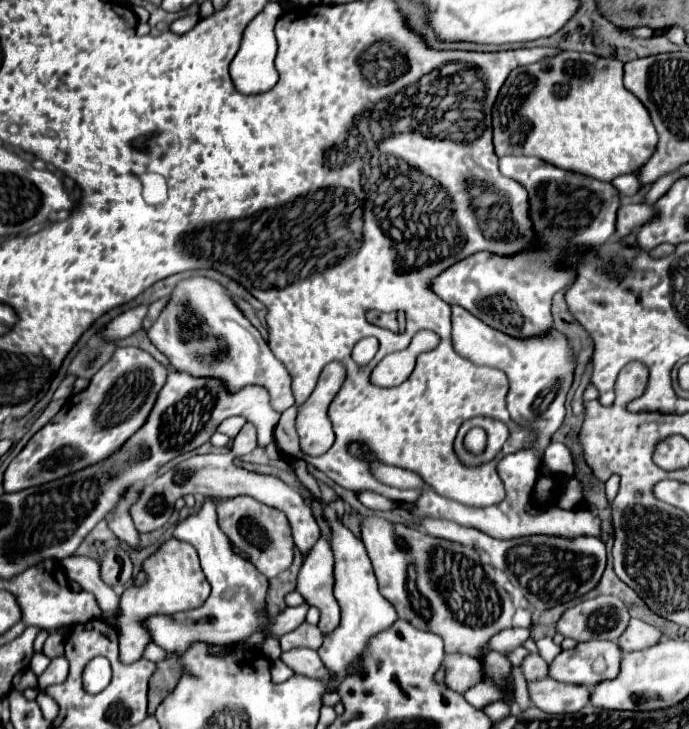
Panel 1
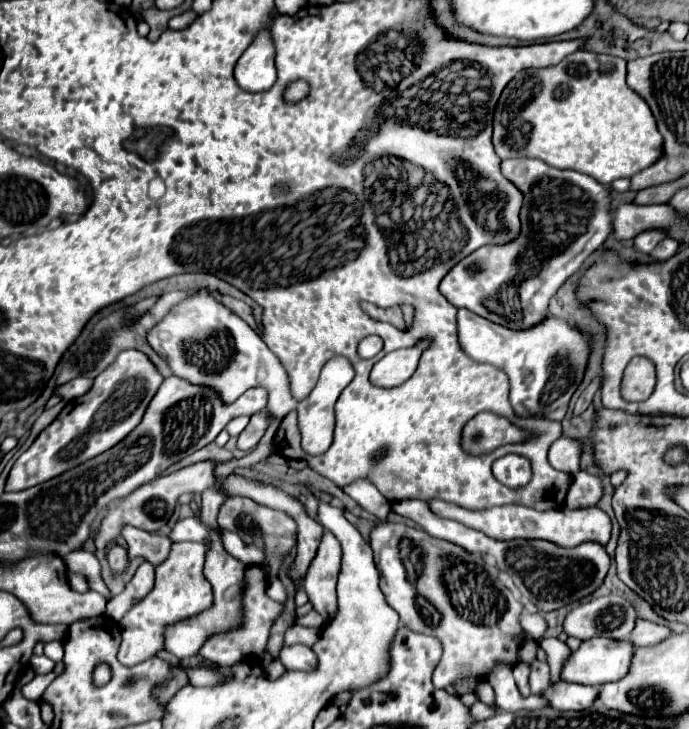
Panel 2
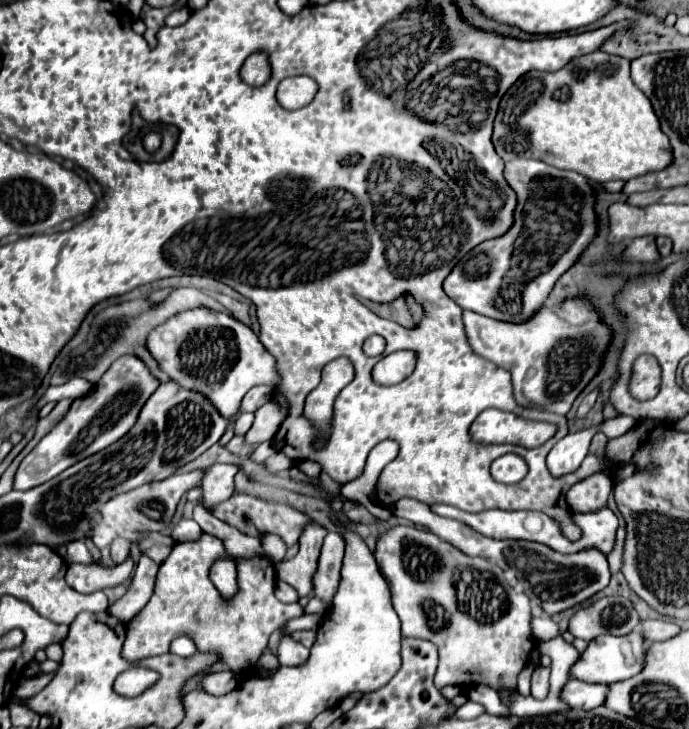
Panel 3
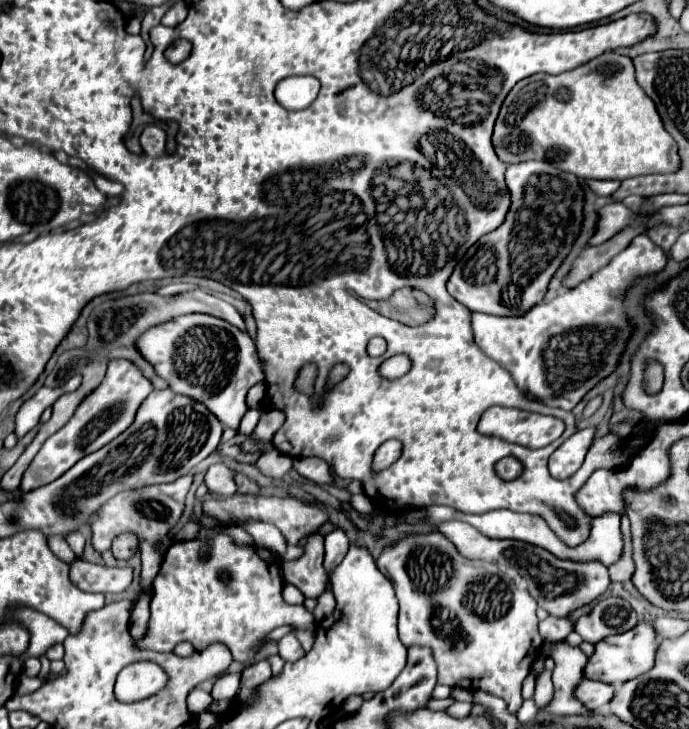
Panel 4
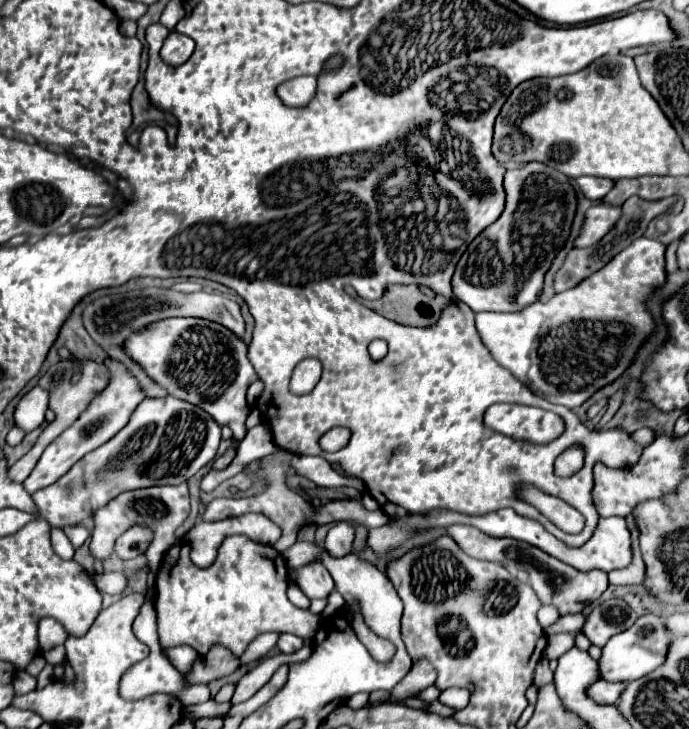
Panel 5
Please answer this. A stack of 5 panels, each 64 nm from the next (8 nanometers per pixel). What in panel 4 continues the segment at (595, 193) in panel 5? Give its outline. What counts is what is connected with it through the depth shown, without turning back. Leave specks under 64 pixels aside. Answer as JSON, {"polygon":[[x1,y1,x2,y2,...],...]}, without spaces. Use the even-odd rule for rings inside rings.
{"polygon":[[588,180,588,186,600,196,610,196,616,192,620,182,618,180]]}

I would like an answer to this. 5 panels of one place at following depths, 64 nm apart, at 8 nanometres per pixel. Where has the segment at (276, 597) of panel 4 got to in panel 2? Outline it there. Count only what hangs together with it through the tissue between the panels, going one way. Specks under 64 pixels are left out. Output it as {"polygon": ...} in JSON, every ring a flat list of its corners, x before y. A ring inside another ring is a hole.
{"polygon":[[174,542,174,544,172,544,168,558,155,568,154,588,148,592,148,596,144,596,144,600,138,600,138,602,124,614,124,618,118,622,122,630,122,641,118,651,120,664,124,664,124,666,134,666,134,664,138,664,138,662,148,660,150,656,154,656,158,650,164,648,164,646,162,646,162,636,160,636,164,624,172,624,172,622,176,622,176,620,194,616,194,614,206,610,206,608,212,604,212,588,210,588,210,582,208,582,208,580,204,578,204,574,202,574,204,550,206,550,204,544,198,544,198,542],[250,566,246,570,246,592,244,592,244,624,228,634,222,636,212,636,208,640,208,644,204,644,200,648,200,656,204,656,206,660,214,662,214,664,236,664,238,660,242,660,244,656,260,656,266,650,266,642,268,642,268,630,274,622,274,618,280,614,282,604,274,602,266,596,266,572,260,566]]}

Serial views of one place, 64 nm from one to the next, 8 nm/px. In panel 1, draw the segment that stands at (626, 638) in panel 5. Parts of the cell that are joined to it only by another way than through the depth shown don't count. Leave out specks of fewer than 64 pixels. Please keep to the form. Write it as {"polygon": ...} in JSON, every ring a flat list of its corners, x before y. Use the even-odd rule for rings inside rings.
{"polygon":[[590,640,572,650,562,650,548,666,548,676,558,682,596,686,600,680,616,678,620,648,614,642]]}

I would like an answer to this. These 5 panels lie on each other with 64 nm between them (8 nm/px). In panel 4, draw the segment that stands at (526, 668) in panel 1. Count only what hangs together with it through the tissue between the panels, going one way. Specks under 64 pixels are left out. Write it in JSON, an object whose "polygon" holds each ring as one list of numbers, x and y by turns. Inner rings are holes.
{"polygon":[[544,670,536,678,536,690,534,690,534,702,536,706,546,706,552,700,552,680,550,680,550,670]]}

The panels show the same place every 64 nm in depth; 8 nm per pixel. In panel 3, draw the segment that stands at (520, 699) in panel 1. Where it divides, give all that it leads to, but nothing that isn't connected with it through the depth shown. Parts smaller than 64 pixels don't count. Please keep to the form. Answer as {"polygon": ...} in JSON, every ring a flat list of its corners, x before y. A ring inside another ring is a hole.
{"polygon":[[526,664,526,666,520,670,518,686,516,686,522,696,528,696,528,694,530,694,530,674,532,674,532,664]]}

